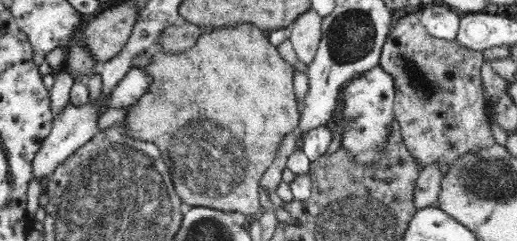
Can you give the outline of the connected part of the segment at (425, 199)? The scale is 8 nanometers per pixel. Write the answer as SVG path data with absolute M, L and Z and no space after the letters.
M439 162L427 164L421 168L419 178L415 182L415 208L417 212L423 208L433 208L433 204L439 202L439 192L443 184L443 170Z

